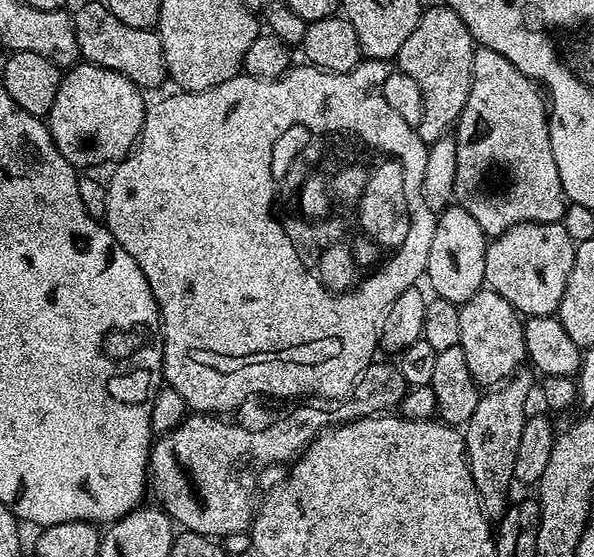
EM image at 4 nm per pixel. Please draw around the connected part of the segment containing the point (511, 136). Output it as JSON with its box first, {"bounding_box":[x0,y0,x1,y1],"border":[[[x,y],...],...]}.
{"bounding_box":[454,47,566,237],"border":[[[477,47],[472,63],[470,98],[466,98],[466,106],[454,129],[457,144],[454,200],[459,207],[466,209],[470,218],[478,222],[478,226],[482,226],[485,236],[498,237],[510,230],[510,226],[518,226],[522,222],[555,224],[563,221],[566,197],[562,178],[558,178],[558,162],[554,162],[549,123],[546,96],[537,81],[522,74],[514,62],[506,62],[502,54],[489,48]]]}

